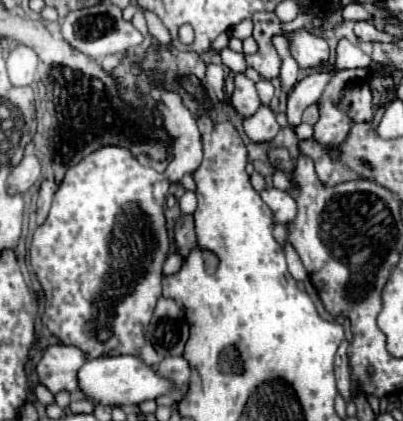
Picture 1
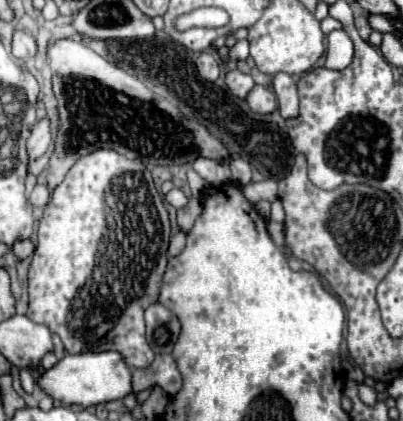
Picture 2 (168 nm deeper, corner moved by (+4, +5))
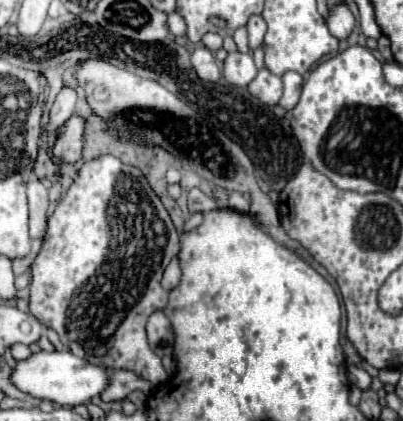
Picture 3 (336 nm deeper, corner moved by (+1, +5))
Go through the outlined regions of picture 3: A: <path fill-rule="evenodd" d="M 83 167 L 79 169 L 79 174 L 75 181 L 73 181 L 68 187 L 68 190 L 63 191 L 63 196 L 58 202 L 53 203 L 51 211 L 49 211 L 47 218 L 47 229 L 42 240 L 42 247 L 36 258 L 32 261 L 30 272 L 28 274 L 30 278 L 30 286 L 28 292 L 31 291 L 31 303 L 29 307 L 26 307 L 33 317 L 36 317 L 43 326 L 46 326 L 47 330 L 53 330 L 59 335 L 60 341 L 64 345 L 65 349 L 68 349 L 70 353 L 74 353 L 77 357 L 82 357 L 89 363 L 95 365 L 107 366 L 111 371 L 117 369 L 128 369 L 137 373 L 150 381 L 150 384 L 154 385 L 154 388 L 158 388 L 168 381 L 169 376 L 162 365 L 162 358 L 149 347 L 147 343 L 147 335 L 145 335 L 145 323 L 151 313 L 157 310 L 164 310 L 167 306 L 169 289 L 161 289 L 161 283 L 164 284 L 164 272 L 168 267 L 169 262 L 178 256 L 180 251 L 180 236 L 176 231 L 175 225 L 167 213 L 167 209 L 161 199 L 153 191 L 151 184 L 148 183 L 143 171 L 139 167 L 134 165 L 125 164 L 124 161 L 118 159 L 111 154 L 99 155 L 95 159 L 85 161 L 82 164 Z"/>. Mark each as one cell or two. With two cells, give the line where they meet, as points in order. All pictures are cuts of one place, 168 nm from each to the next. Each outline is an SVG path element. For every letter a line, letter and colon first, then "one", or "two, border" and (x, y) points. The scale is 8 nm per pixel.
A: one

